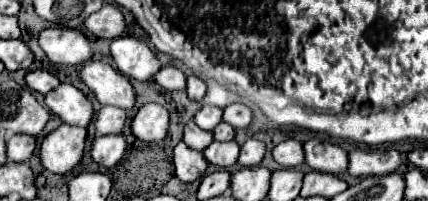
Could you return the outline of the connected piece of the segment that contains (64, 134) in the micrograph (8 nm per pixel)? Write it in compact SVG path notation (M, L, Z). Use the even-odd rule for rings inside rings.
M60 125L48 133L40 145L40 163L50 173L68 173L82 159L86 129Z

